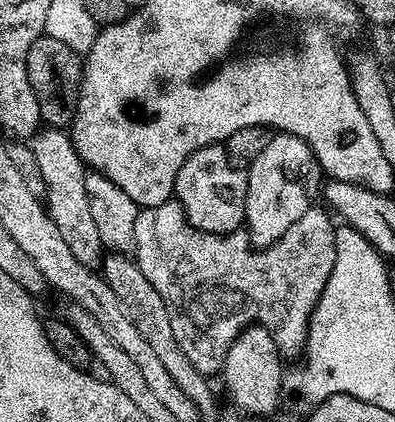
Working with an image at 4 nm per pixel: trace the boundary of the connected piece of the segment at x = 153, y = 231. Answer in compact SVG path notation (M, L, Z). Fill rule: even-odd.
M176 200L139 209L133 257L140 272L148 276L148 284L160 292L164 308L168 308L176 344L184 348L184 356L196 364L201 374L217 375L225 364L228 350L238 333L255 324L270 333L282 355L301 355L305 351L310 315L314 313L324 286L328 284L328 276L332 276L332 268L336 264L336 226L335 223L330 223L331 215L325 209L322 210L311 208L304 212L304 216L300 216L300 220L296 220L296 224L292 224L292 228L288 228L280 240L257 250L245 229L234 230L230 234L209 234L197 230L186 219L184 208Z

